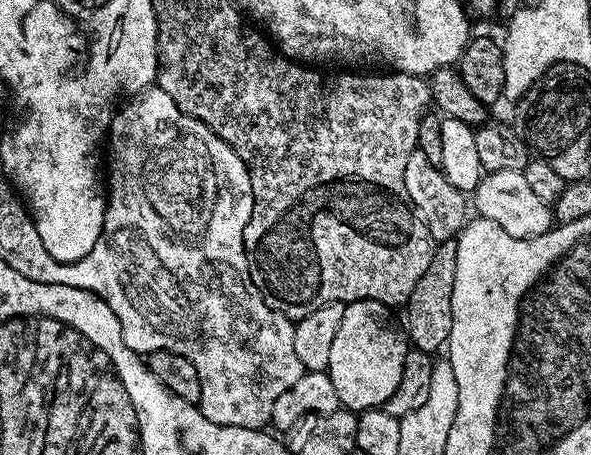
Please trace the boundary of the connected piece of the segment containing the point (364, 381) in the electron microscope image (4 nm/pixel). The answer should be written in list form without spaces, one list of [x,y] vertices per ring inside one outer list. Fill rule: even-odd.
[[[354,300],[346,305],[344,318],[340,318],[340,330],[336,330],[326,371],[332,378],[332,386],[336,386],[339,405],[355,414],[386,405],[388,398],[392,398],[396,385],[400,383],[400,374],[404,374],[404,358],[408,344],[403,333],[394,329],[390,312],[391,309],[387,305],[375,300]]]

